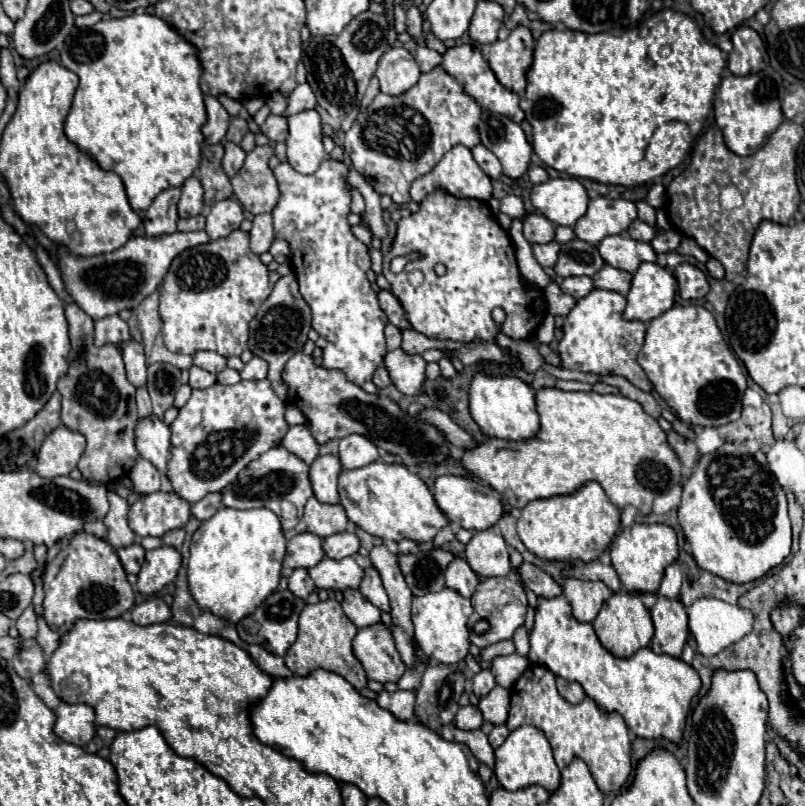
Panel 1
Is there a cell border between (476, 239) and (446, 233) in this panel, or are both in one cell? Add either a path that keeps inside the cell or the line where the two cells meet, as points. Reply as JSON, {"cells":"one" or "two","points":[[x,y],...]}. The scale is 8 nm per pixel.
{"cells":"one","points":[[462,231]]}

